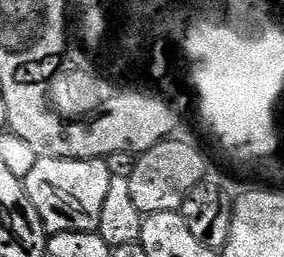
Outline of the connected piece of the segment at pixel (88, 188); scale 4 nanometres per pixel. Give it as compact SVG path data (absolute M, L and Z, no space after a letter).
M40 156L37 164L29 171L29 176L22 179L23 186L27 189L29 200L33 200L33 208L41 216L48 235L64 234L65 232L96 233L101 224L101 207L105 196L109 193L109 184L113 171L107 167L108 163L101 158L52 158Z

